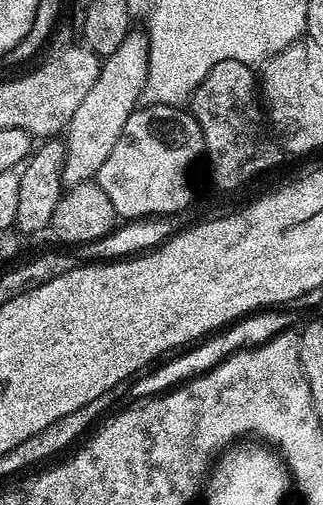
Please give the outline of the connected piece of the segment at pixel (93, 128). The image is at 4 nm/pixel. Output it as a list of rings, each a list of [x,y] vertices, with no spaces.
[[[131,31],[124,43],[120,43],[120,47],[116,47],[116,51],[101,62],[96,83],[89,88],[88,95],[81,100],[80,107],[64,130],[66,158],[62,171],[63,186],[78,185],[97,178],[100,167],[104,167],[104,159],[112,155],[112,147],[116,147],[116,139],[120,139],[124,123],[128,123],[142,101],[142,88],[148,75],[149,50],[149,36],[145,32]]]

